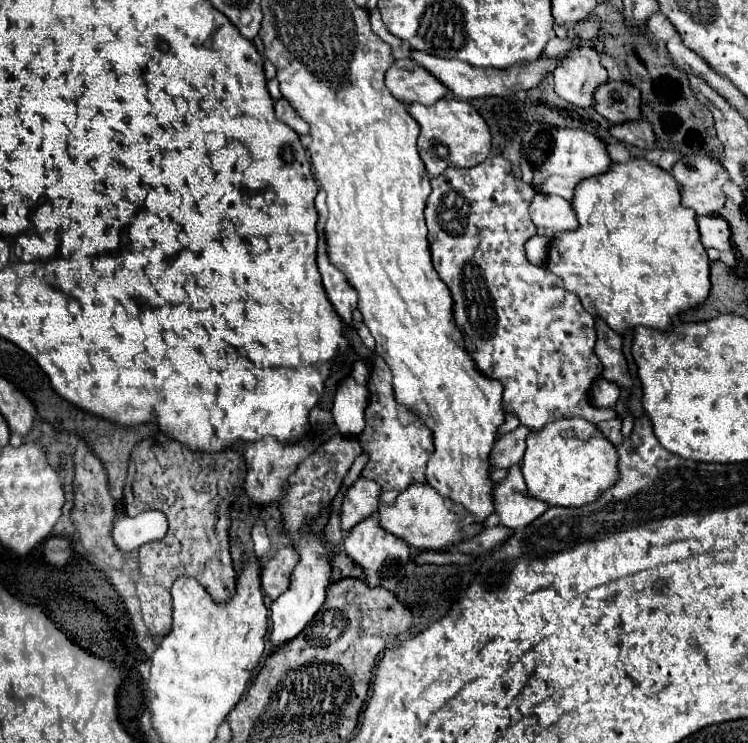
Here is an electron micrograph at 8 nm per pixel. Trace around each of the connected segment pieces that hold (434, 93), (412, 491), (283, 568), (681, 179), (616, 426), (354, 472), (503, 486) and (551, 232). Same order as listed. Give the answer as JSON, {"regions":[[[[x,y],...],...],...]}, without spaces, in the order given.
{"regions":[[[[410,58],[396,60],[388,68],[386,88],[404,104],[420,102],[430,106],[448,94],[448,88],[444,88],[442,82],[436,82],[432,74],[420,70],[420,66],[416,66],[416,62],[412,62]]],[[[412,484],[408,486],[396,500],[394,504],[380,504],[380,526],[402,538],[408,546],[414,546],[418,550],[440,550],[446,548],[454,542],[468,540],[474,534],[482,530],[482,526],[466,526],[464,524],[464,510],[450,502],[450,498],[440,496],[432,486],[424,484]]],[[[292,546],[282,548],[266,562],[260,580],[262,580],[262,590],[270,600],[276,600],[290,586],[290,574],[296,562],[298,562],[298,554],[296,550],[292,550]]],[[[708,154],[680,158],[672,168],[672,176],[680,184],[682,204],[698,216],[718,214],[724,206],[724,184],[730,178],[716,158],[708,158]]],[[[620,418],[608,420],[608,422],[600,422],[600,424],[598,424],[598,430],[600,430],[614,446],[620,446],[620,442],[624,440],[624,436],[622,436],[622,432],[620,432]]],[[[362,453],[360,456],[358,456],[354,463],[352,464],[350,468],[350,472],[348,472],[348,476],[344,478],[344,482],[342,482],[342,486],[350,486],[358,476],[360,476],[361,471],[363,470],[364,466],[368,462],[368,455]]],[[[512,466],[508,476],[494,490],[494,506],[500,524],[508,528],[524,528],[548,510],[548,504],[530,496],[518,466]]],[[[538,192],[530,204],[530,218],[536,224],[538,234],[544,234],[548,238],[556,236],[562,230],[572,230],[578,226],[572,202]]]]}

